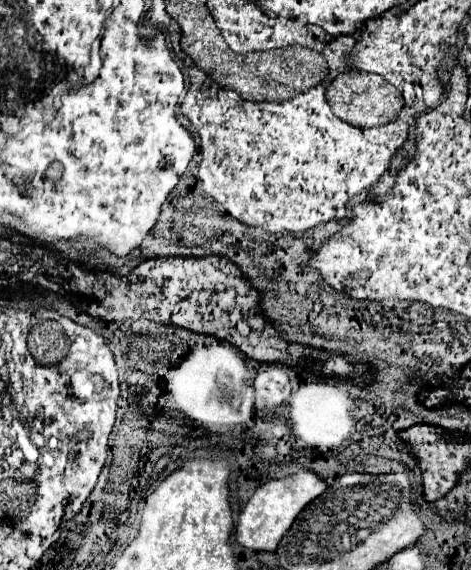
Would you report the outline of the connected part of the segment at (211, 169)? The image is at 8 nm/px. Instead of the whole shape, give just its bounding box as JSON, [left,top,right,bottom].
[181,71,409,233]

